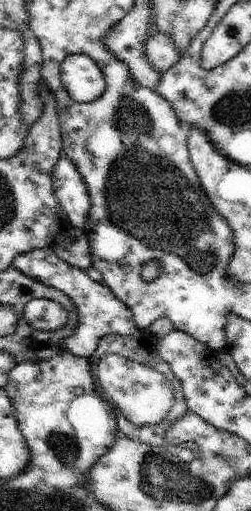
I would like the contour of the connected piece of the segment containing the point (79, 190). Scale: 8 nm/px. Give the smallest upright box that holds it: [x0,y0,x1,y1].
[52,153,91,229]

